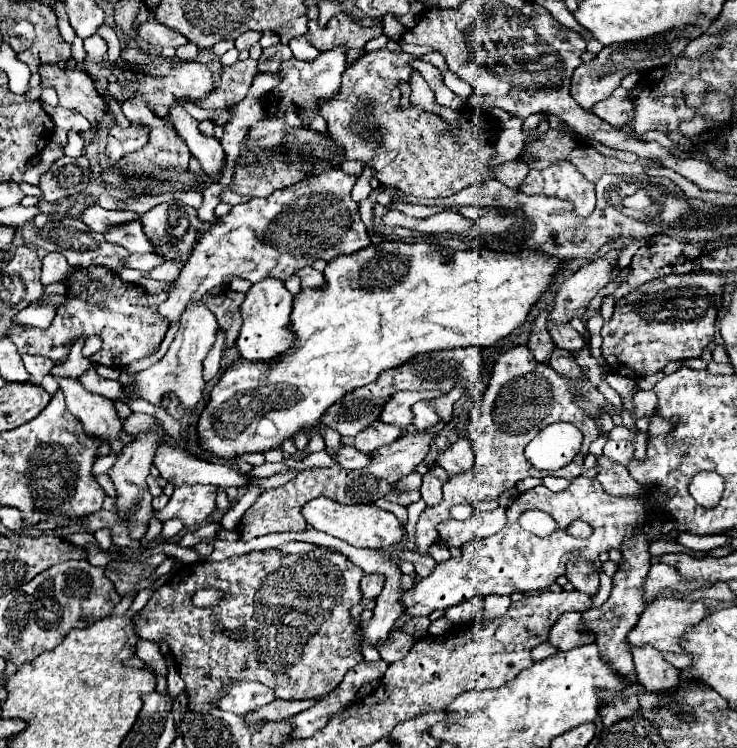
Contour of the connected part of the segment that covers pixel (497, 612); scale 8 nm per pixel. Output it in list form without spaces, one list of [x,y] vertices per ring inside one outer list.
[[[497,595],[497,597],[485,597],[485,606],[483,609],[483,619],[481,623],[487,623],[489,619],[495,619],[495,617],[501,617],[505,615],[505,611],[509,609],[511,605],[511,599],[509,596]]]

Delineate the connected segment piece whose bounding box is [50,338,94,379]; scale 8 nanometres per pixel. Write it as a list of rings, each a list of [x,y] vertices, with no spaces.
[[[77,339],[73,345],[69,357],[61,364],[56,364],[50,371],[54,376],[65,378],[79,378],[82,374],[93,368],[94,365],[82,355],[82,348],[85,340]]]

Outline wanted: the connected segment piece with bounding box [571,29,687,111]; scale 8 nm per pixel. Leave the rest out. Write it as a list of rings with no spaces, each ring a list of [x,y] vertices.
[[[671,29],[667,33],[655,35],[651,39],[643,39],[643,41],[633,41],[627,45],[619,45],[619,47],[603,47],[597,57],[589,63],[581,63],[571,79],[571,95],[573,99],[585,107],[585,111],[591,111],[591,107],[599,101],[599,99],[607,99],[611,95],[611,91],[615,87],[619,87],[619,81],[629,75],[629,73],[641,73],[647,71],[651,67],[659,67],[659,65],[667,65],[671,63],[673,57],[677,57],[687,45],[687,37],[683,29]]]

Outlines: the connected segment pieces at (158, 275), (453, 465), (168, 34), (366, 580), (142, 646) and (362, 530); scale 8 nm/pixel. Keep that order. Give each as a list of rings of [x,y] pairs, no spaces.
[[[173,259],[173,261],[165,261],[163,265],[155,267],[153,271],[147,273],[147,277],[155,279],[155,281],[175,281],[179,277],[179,271],[183,269],[183,261],[181,259]]]
[[[467,437],[459,439],[457,443],[453,443],[447,451],[443,451],[437,461],[437,465],[441,465],[449,475],[461,473],[461,471],[469,471],[473,467],[473,449]]]
[[[147,19],[143,21],[141,25],[137,25],[137,33],[141,39],[145,39],[147,43],[155,45],[155,47],[179,47],[179,45],[185,45],[187,41],[173,29],[157,23],[155,19]]]
[[[365,575],[361,579],[361,593],[365,599],[377,599],[381,589],[383,589],[383,579],[379,579],[377,575]]]
[[[141,639],[141,641],[137,643],[137,657],[139,657],[139,659],[141,659],[141,661],[151,669],[151,671],[155,671],[159,677],[167,679],[169,669],[167,669],[165,657],[161,655],[161,651],[159,651],[159,645],[157,645],[157,643]]]
[[[317,497],[317,499],[309,501],[307,505],[303,505],[301,513],[303,513],[307,525],[311,525],[313,529],[339,537],[341,541],[355,545],[355,547],[371,547],[371,549],[389,547],[391,543],[397,543],[403,537],[403,525],[393,513],[383,511],[375,505],[367,505],[367,503],[343,505],[329,497]]]

